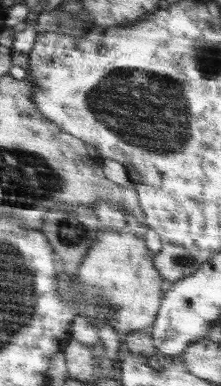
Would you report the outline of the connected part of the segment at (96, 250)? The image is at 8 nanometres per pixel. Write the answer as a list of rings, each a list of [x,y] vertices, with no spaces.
[[[129,227],[118,230],[97,231],[96,245],[90,247],[82,259],[76,279],[60,273],[58,293],[76,311],[76,315],[88,321],[100,321],[114,327],[119,333],[140,331],[151,327],[156,319],[166,288],[163,278],[154,268],[153,255],[142,237],[137,237]]]

